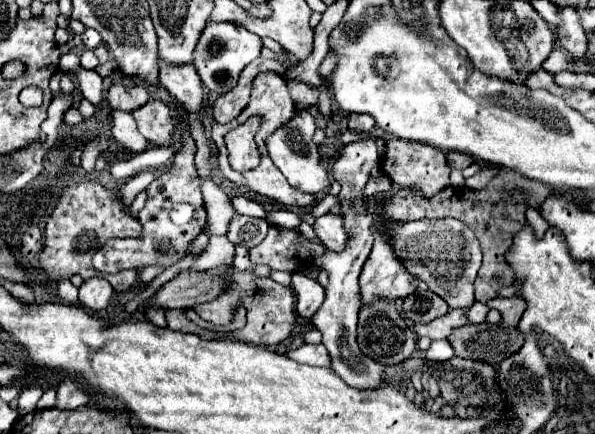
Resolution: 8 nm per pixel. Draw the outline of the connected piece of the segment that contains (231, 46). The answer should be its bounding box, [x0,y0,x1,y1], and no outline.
[194,23,260,95]

